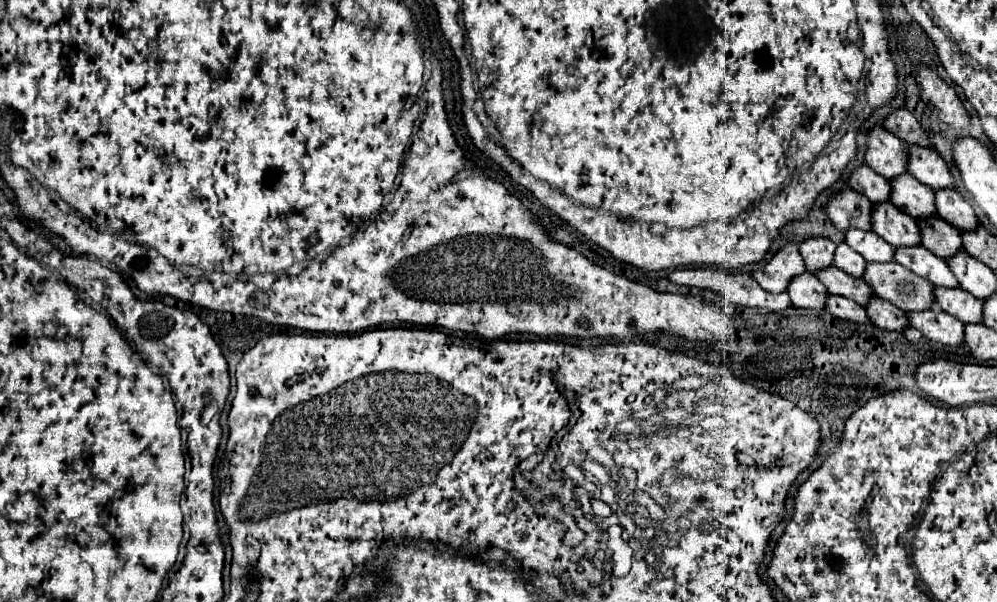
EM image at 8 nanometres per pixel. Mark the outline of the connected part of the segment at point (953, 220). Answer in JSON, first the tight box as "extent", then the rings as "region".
{"extent":[937,189,981,233],"region":[[[945,189],[943,193],[937,193],[937,209],[939,209],[939,217],[951,223],[961,233],[981,227],[975,209],[957,191]]]}

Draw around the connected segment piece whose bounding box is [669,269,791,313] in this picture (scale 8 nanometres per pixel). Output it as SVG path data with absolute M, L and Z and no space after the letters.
M677 269L669 275L669 279L687 287L709 289L721 295L725 301L743 307L759 307L771 313L781 313L783 309L791 307L791 299L787 293L767 293L749 275L725 273L721 269Z

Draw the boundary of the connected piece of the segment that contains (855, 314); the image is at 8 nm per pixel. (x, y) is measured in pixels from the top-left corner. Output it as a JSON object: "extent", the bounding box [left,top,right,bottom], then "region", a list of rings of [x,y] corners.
{"extent":[825,295,871,325],"region":[[[827,295],[827,309],[825,311],[831,313],[833,317],[837,317],[837,319],[843,319],[843,321],[849,321],[849,323],[859,323],[859,325],[871,323],[867,311],[861,305],[857,305],[855,301],[847,301],[845,297]]]}

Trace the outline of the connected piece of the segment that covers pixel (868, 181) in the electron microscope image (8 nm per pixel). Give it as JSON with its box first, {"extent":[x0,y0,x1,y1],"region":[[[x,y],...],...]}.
{"extent":[849,165,891,203],"region":[[[867,165],[859,167],[851,175],[849,187],[855,189],[857,193],[865,195],[871,203],[889,201],[889,195],[891,195],[891,183],[885,181],[885,177],[879,177],[879,173],[875,173],[873,169],[869,169]]]}

